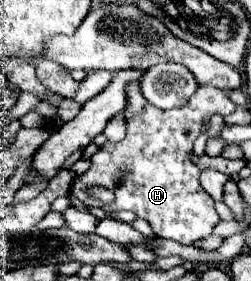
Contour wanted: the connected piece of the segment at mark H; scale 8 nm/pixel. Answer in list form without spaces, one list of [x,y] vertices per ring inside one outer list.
[[[199,86],[191,102],[183,108],[173,108],[173,110],[161,110],[155,108],[153,104],[147,104],[139,114],[125,118],[127,124],[127,136],[121,142],[105,142],[93,156],[91,156],[91,166],[85,174],[75,176],[71,182],[71,194],[81,200],[85,206],[95,208],[99,200],[91,200],[85,194],[87,186],[107,186],[109,190],[115,192],[115,202],[113,204],[101,204],[105,212],[117,212],[117,210],[131,210],[137,214],[137,218],[143,218],[151,224],[155,236],[159,238],[171,238],[179,244],[193,244],[201,238],[207,238],[213,228],[219,224],[219,216],[215,212],[215,202],[213,198],[201,188],[199,184],[199,166],[191,160],[193,154],[193,142],[201,134],[205,116],[227,116],[235,112],[235,104],[227,96],[225,90],[219,90],[215,86]]]

